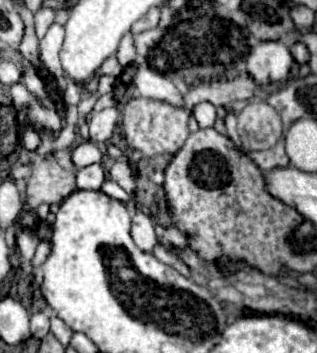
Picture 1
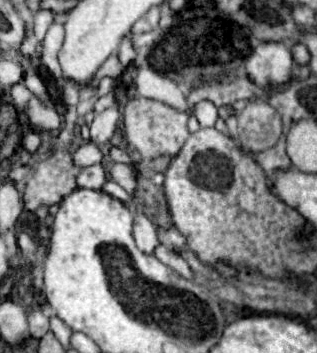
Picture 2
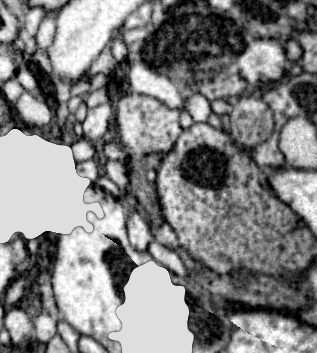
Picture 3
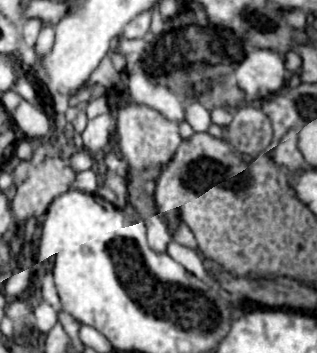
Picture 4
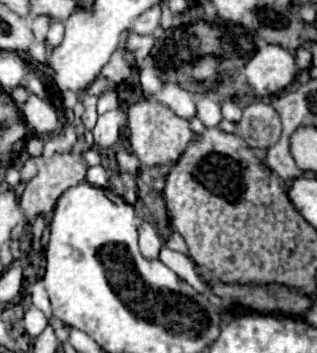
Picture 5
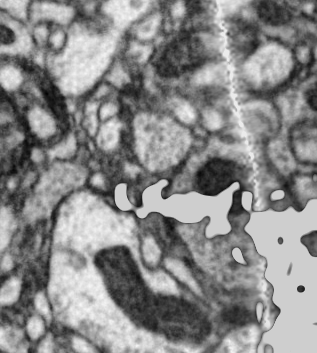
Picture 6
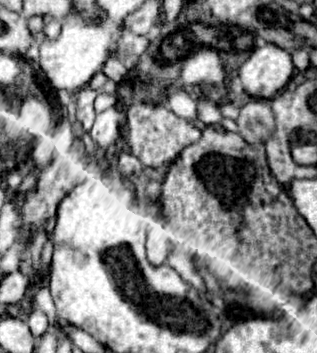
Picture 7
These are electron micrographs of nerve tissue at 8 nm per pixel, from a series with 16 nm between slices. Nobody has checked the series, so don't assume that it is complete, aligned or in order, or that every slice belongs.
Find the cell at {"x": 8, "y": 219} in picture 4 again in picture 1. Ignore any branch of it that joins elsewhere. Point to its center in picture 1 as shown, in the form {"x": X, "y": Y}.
{"x": 9, "y": 206}

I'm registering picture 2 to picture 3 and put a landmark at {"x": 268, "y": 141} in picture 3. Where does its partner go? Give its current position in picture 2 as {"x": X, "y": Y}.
{"x": 276, "y": 146}

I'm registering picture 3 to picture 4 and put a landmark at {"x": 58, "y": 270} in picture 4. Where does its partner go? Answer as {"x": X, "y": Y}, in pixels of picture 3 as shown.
{"x": 57, "y": 280}

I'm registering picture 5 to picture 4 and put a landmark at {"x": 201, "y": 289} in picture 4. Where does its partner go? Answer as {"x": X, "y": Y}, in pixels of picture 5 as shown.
{"x": 192, "y": 294}

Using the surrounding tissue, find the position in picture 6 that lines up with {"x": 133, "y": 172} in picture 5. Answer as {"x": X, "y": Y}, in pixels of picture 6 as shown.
{"x": 134, "y": 178}

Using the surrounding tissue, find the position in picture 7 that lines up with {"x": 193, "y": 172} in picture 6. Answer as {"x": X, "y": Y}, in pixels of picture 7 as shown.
{"x": 188, "y": 163}

